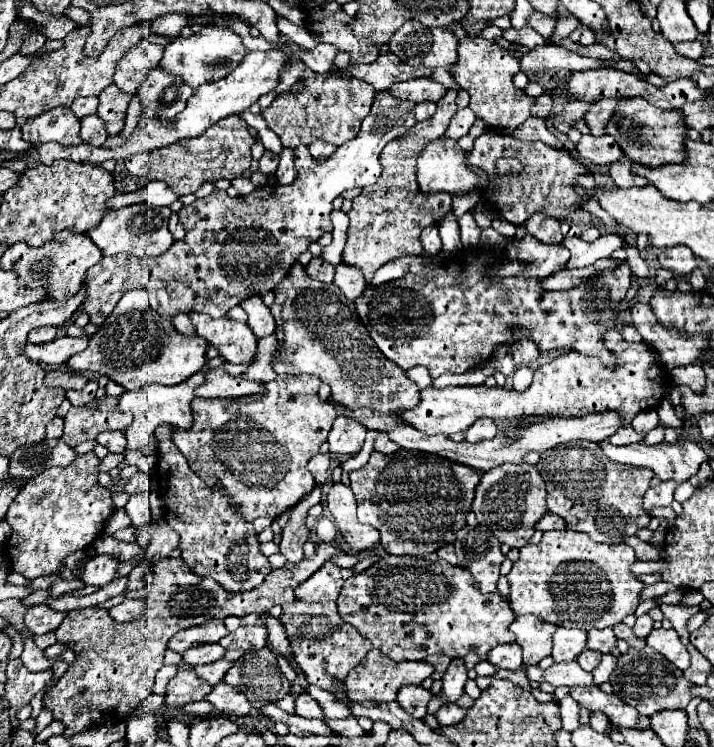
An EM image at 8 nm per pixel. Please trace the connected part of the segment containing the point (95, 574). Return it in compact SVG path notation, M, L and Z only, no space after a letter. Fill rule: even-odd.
M97 555L97 557L91 557L87 563L85 563L85 571L83 571L83 581L85 585L105 585L109 583L115 573L117 573L117 567L121 565L121 561L117 561L117 557L113 555Z

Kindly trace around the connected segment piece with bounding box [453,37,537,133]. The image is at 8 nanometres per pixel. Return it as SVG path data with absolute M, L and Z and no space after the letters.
M464 37L459 41L459 61L453 67L453 77L461 89L471 95L469 109L473 109L475 115L481 115L485 123L497 123L497 129L503 127L513 133L525 119L531 117L531 107L537 101L513 85L517 69L517 59L501 49L495 41L487 41L483 37Z

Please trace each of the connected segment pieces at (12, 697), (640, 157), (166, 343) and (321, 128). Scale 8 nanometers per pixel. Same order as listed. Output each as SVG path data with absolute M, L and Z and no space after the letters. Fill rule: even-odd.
M13 659L7 663L7 701L17 711L25 705L29 705L31 697L39 693L45 683L53 677L53 673L31 673L23 667L19 659Z
M627 99L621 109L617 109L613 121L607 125L607 133L617 137L617 145L621 145L623 153L641 165L649 167L659 167L667 163L681 163L687 157L687 131L689 127L685 125L685 115L683 111L667 111L659 109L645 99Z
M145 289L127 291L115 305L113 313L97 333L91 335L85 351L69 357L65 367L73 373L97 373L119 383L125 391L137 391L141 385L177 385L201 371L207 363L205 359L207 341L191 335L185 337L175 331L169 319L163 319L151 305ZM155 345L155 347L153 347Z
M311 69L303 75L305 89L301 93L281 93L273 99L273 103L265 109L263 119L267 121L269 129L273 129L281 143L289 149L297 145L311 145L313 141L321 139L333 145L343 145L345 141L353 139L361 127L361 121L369 115L375 89L365 85L365 81L341 79L333 73L313 73Z

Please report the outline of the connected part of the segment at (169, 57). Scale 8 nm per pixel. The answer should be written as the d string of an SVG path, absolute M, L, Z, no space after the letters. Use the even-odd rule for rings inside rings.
M207 25L199 33L193 33L191 37L177 37L165 47L163 59L159 63L159 69L181 77L193 91L197 91L205 83L213 83L221 77L227 77L231 69L235 69L241 63L241 57L245 57L247 49L243 45L239 35L235 35L229 29L215 29L213 25Z

